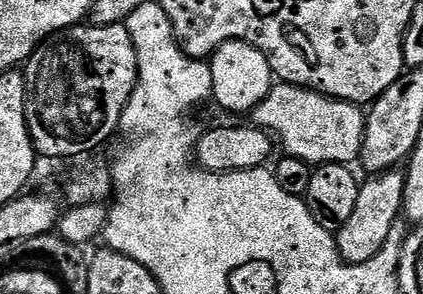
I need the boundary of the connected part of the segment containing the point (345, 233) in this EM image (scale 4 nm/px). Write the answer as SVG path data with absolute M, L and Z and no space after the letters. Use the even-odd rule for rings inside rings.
M388 171L378 175L371 175L359 186L357 195L357 207L353 207L353 215L349 215L348 221L339 226L337 240L339 254L348 265L360 265L371 261L381 247L389 239L389 231L400 220L403 212L403 182L404 174L399 171Z

